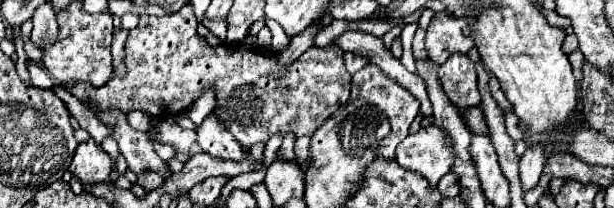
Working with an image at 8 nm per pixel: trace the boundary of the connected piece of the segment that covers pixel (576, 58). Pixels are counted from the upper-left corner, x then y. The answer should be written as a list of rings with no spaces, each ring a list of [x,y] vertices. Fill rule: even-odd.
[[[575,50],[573,54],[569,54],[569,62],[571,62],[571,66],[573,66],[573,74],[575,74],[575,78],[581,80],[581,78],[583,78],[583,70],[581,70],[581,66],[583,66],[583,62],[585,62],[581,50]]]

